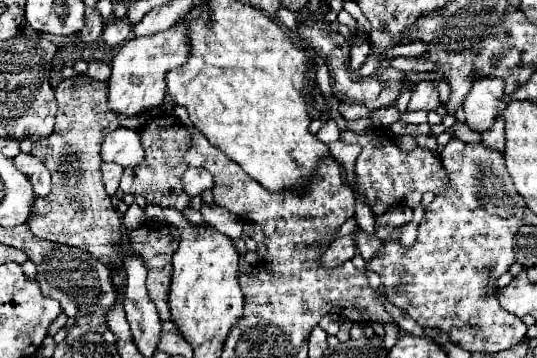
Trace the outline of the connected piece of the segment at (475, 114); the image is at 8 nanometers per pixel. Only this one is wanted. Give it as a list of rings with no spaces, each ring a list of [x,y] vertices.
[[[474,77],[474,85],[464,99],[464,113],[466,113],[466,125],[472,131],[484,133],[492,127],[496,115],[498,115],[498,103],[504,95],[504,81],[498,77]]]

